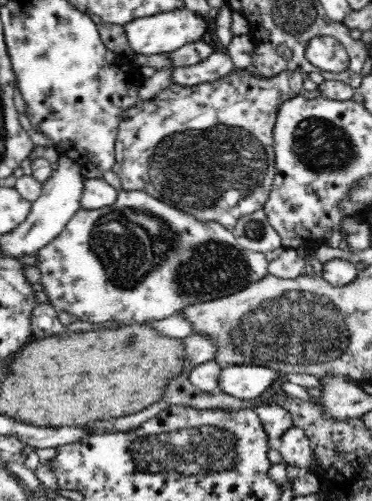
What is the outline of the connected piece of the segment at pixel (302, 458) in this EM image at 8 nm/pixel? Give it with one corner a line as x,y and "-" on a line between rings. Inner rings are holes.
291,427
285,433
277,448
286,465
297,466
299,471
309,471
313,465
313,454
309,439
301,428

